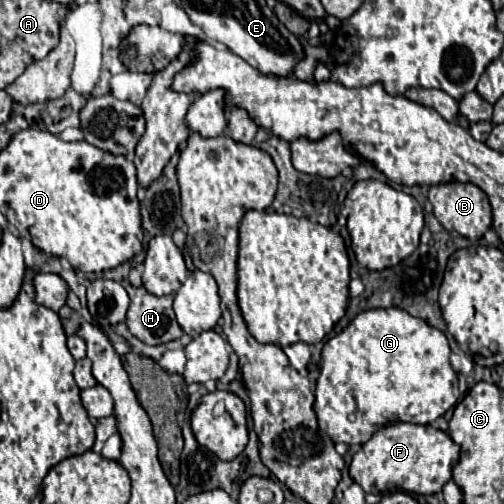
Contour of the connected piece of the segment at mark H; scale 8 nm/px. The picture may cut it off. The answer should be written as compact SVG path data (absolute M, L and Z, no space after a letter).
M125 282L131 306L127 312L127 328L133 336L149 346L165 344L183 336L181 326L175 320L173 296L153 296L145 288L133 288Z

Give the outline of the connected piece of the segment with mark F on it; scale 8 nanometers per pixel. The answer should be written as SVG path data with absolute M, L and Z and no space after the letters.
M395 422L377 430L377 434L361 446L349 464L349 474L365 492L385 494L403 490L427 496L441 492L441 488L451 480L453 458L459 458L459 446L443 430Z

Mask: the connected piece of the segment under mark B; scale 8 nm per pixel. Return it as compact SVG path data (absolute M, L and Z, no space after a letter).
M449 182L429 188L429 202L433 206L435 218L441 222L445 230L455 230L461 236L469 238L471 242L477 242L489 228L491 228L491 204L483 190L479 190L475 184L461 184L461 182Z

